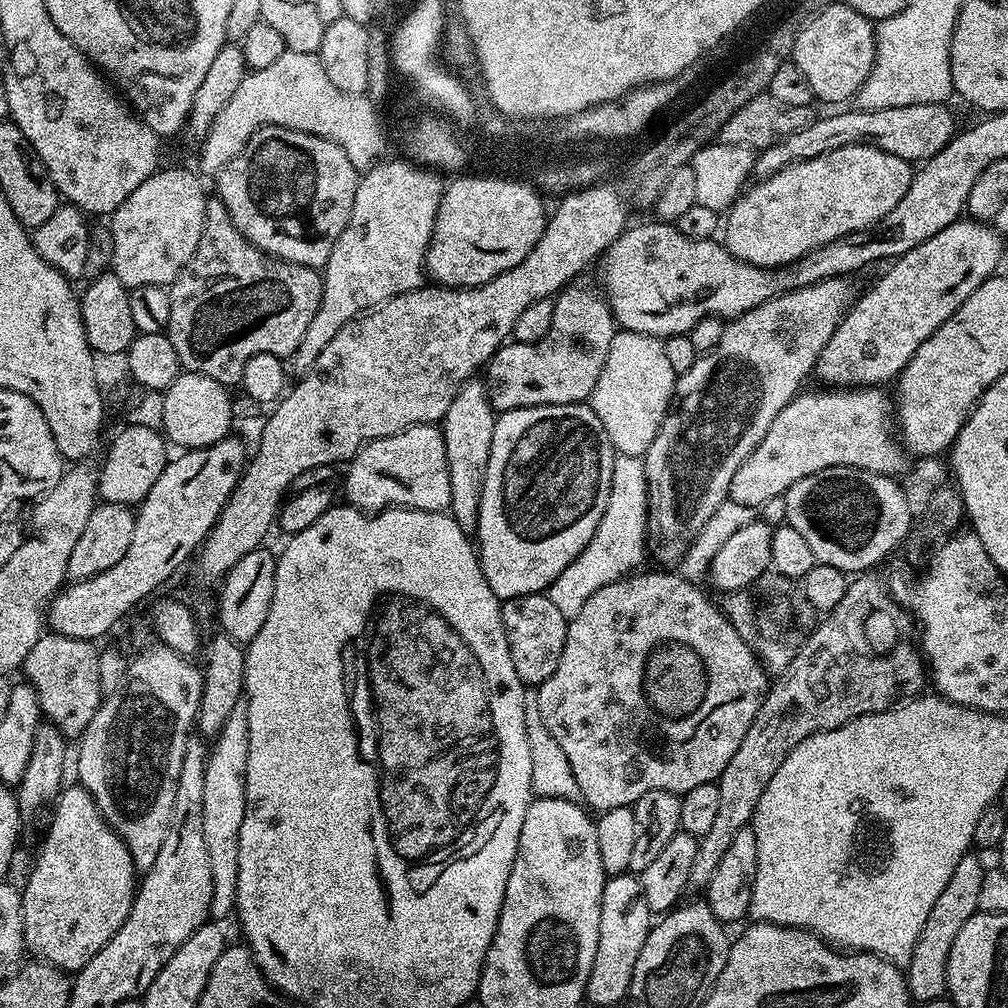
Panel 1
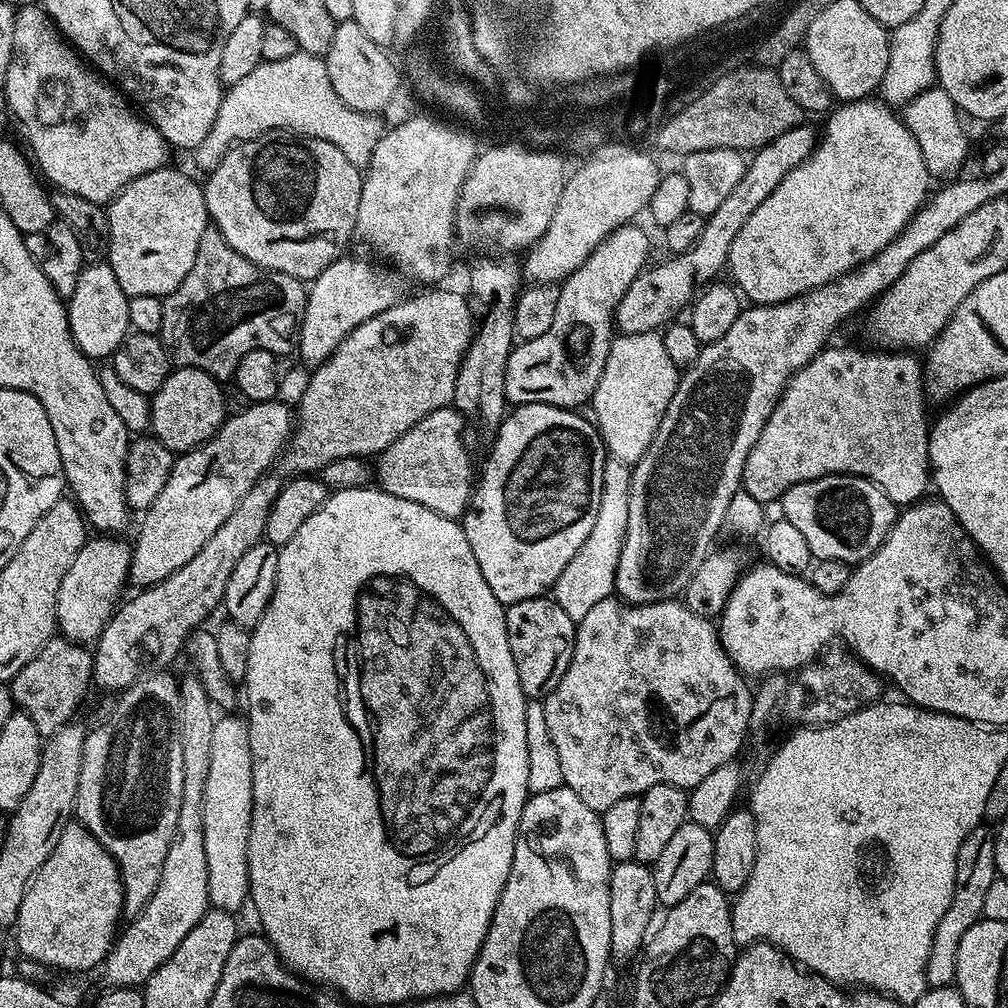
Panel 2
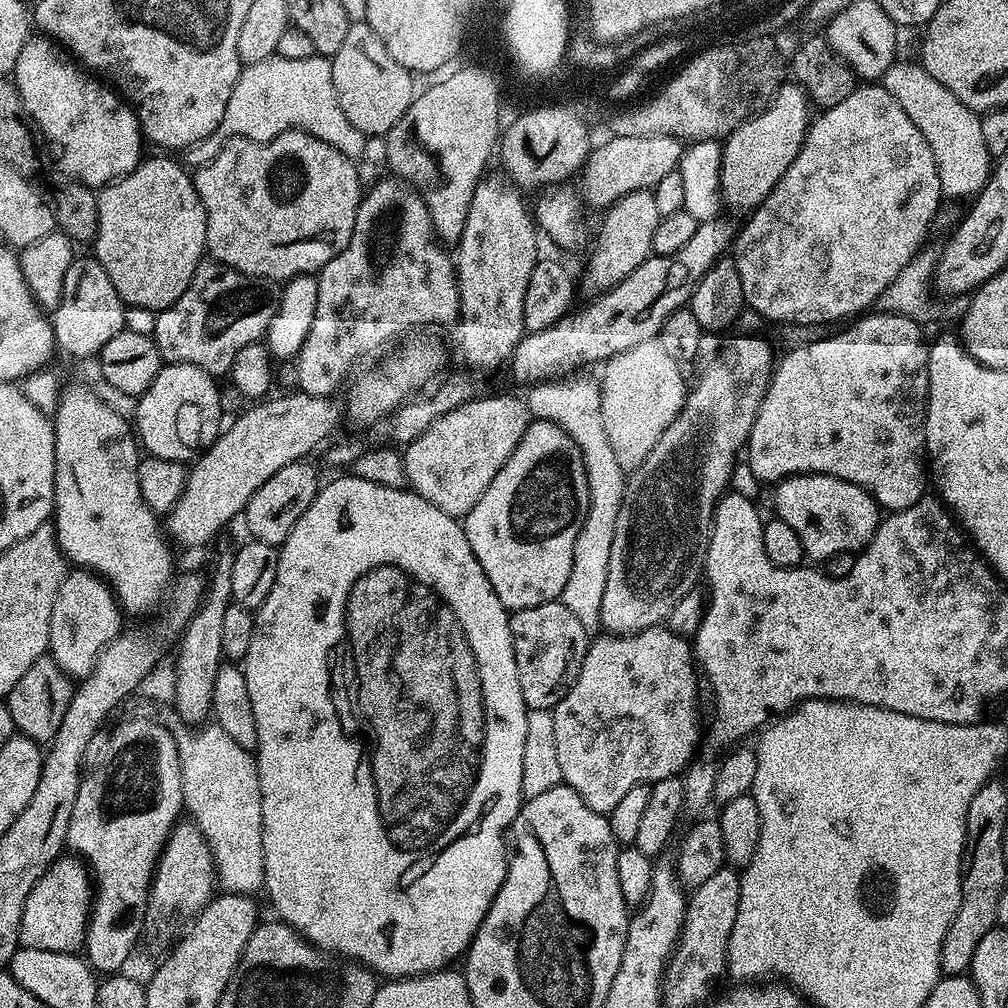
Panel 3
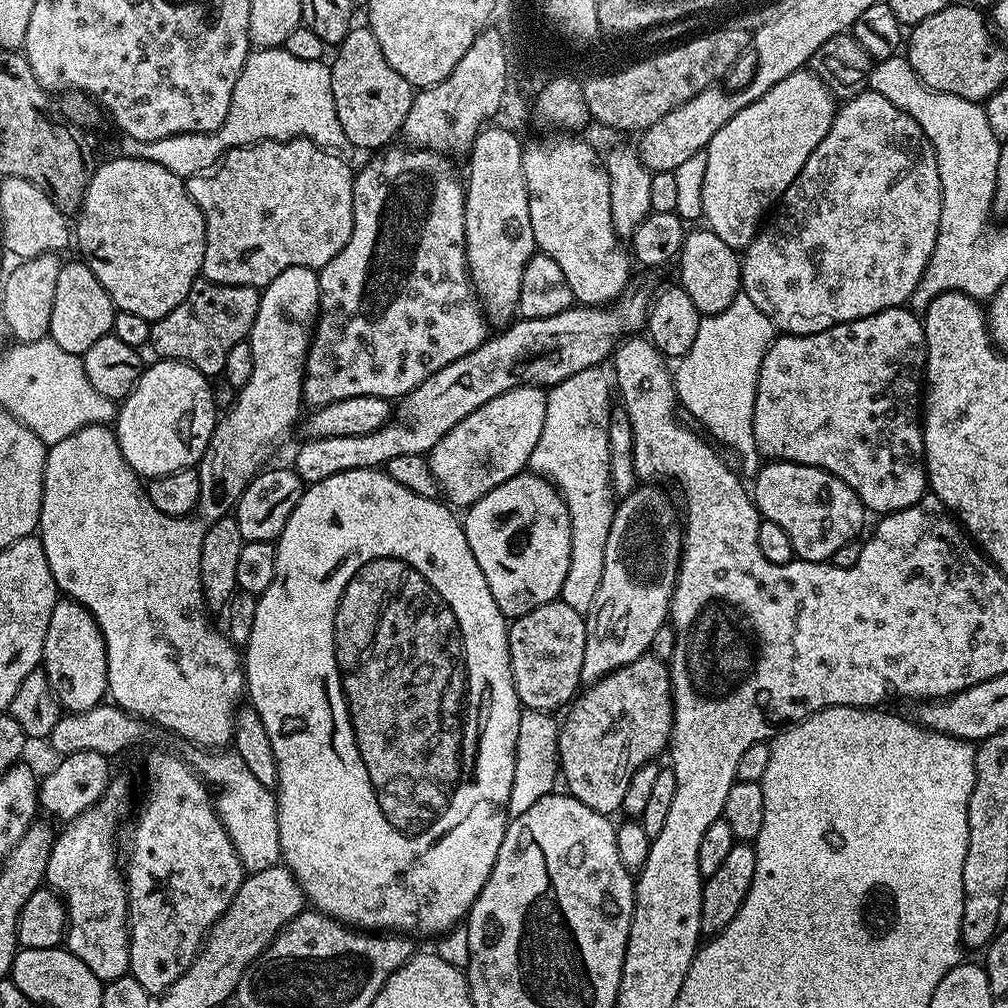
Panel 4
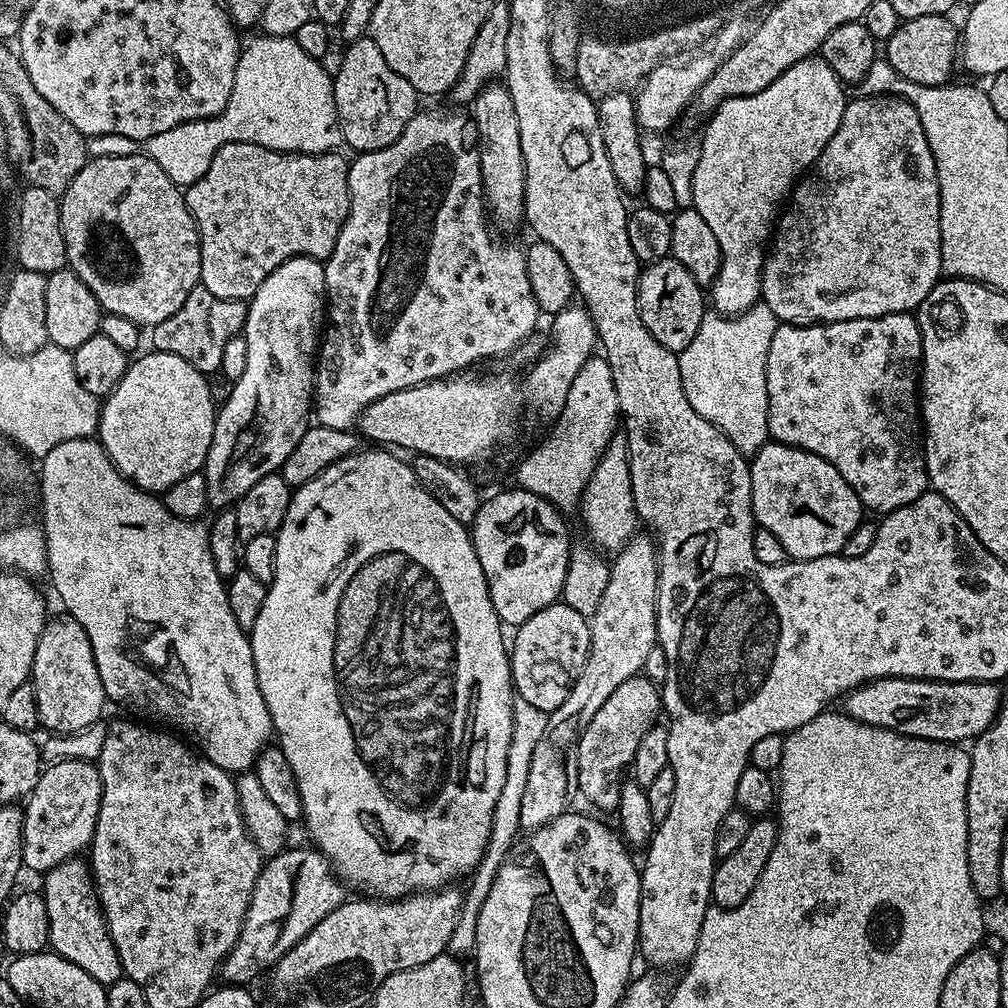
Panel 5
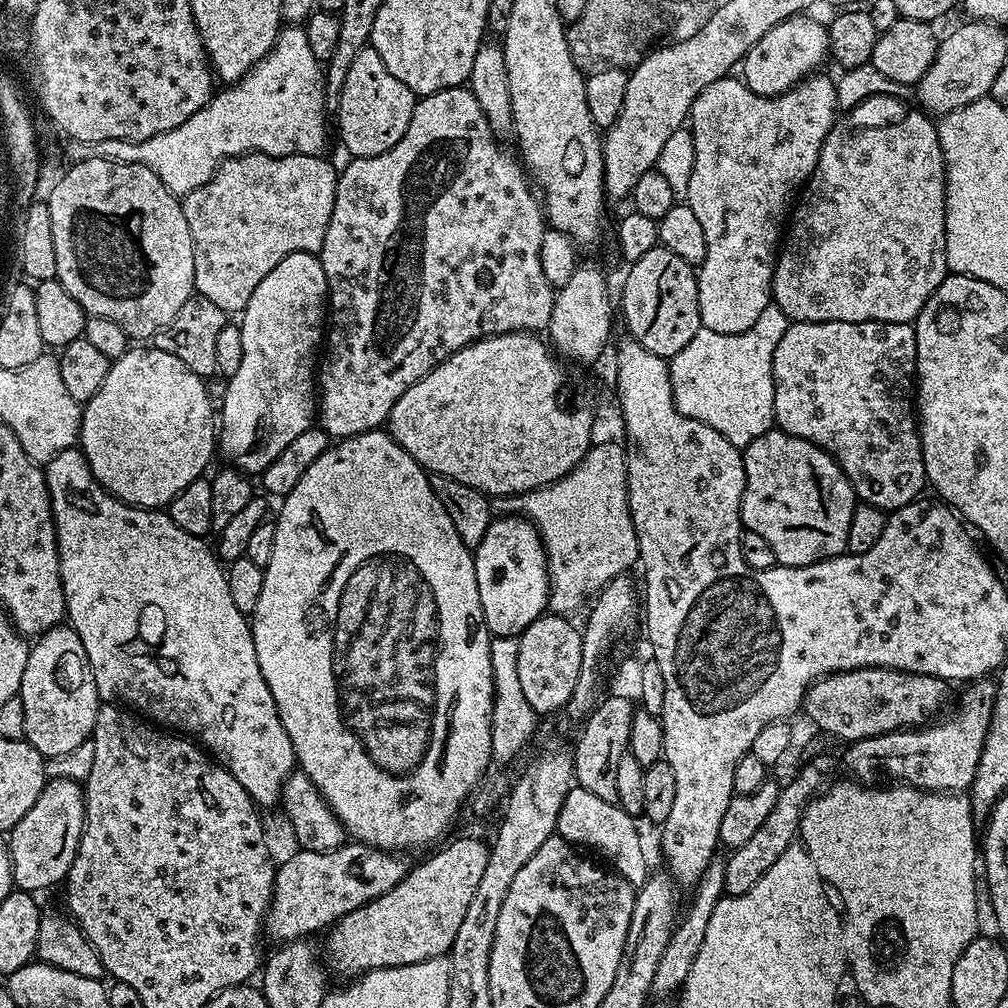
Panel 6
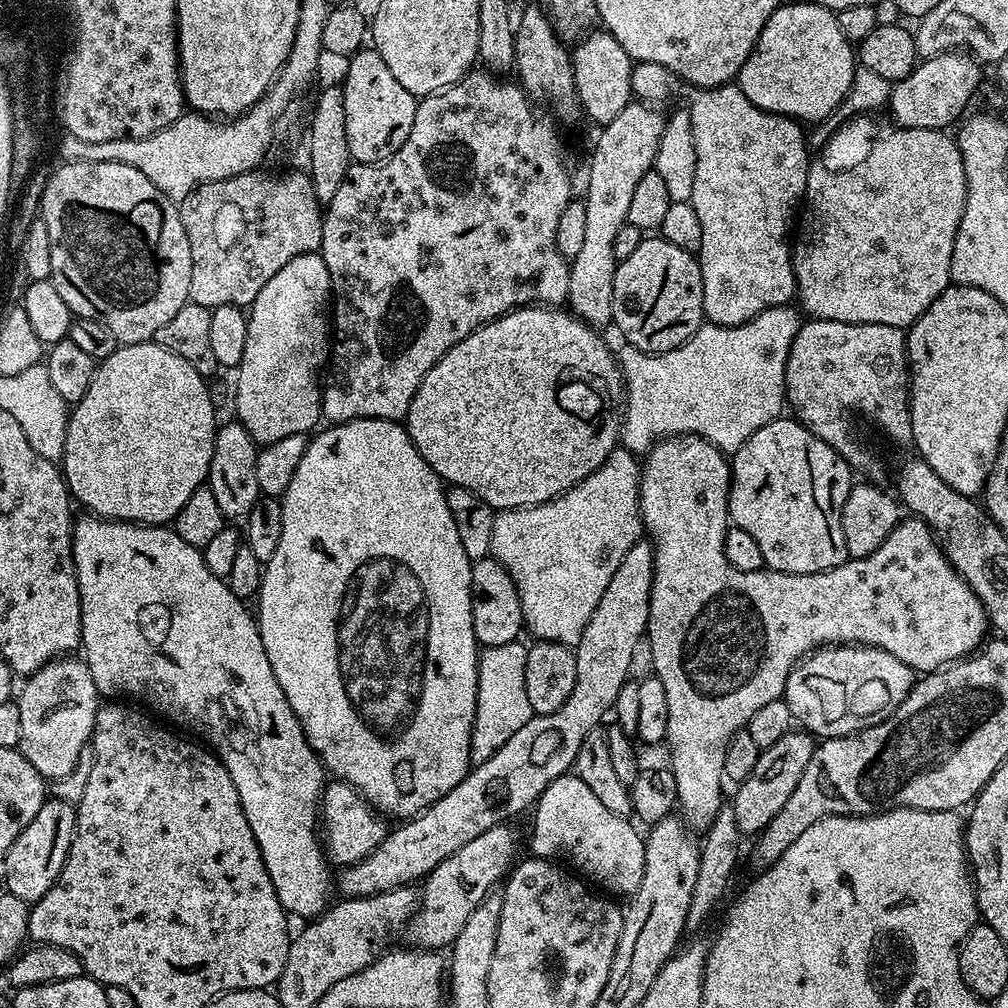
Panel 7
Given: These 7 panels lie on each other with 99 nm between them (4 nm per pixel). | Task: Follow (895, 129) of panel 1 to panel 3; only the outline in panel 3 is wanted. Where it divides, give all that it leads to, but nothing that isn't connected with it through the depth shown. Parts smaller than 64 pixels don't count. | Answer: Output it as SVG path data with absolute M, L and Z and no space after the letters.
M724 219L700 221L698 230L694 230L690 242L687 246L682 246L682 250L678 250L678 254L649 256L642 262L642 266L638 266L638 270L634 270L634 274L626 274L626 278L622 278L622 282L618 282L607 292L599 293L593 299L596 301L586 305L581 312L573 311L571 314L563 316L554 326L541 332L525 334L518 342L510 361L513 378L518 383L524 384L523 386L539 384L559 377L556 375L564 374L578 367L580 363L599 365L601 362L609 360L611 356L622 354L622 350L631 350L633 346L639 346L641 342L657 339L666 318L670 318L670 314L674 314L691 301L694 290L698 286L698 282L702 282L706 270L710 270L710 266L714 266L714 262L718 262L727 253L724 252L727 248L729 251L733 247L738 228L737 225L734 226L730 221Z

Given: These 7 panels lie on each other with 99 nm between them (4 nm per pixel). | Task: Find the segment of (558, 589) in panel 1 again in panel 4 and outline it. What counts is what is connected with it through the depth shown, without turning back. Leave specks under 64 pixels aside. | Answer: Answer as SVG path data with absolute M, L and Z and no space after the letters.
M603 367L578 370L578 374L570 374L562 382L551 385L547 389L546 422L542 426L542 438L538 438L538 446L528 459L528 468L536 475L551 480L566 502L570 514L570 570L566 570L566 582L562 582L559 599L564 601L570 610L586 614L590 606L594 606L594 597L598 594L598 586L602 583L602 570L606 566L606 538L610 538L610 522L616 513L614 493L612 491L612 475L610 474L610 438L608 427L612 421L614 405L614 388L610 376L604 373Z

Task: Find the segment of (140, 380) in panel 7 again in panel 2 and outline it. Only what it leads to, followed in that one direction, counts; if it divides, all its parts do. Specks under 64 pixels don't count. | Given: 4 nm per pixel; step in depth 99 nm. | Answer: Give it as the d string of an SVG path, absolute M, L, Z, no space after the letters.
M181 368L169 371L162 386L151 397L153 437L168 447L174 454L187 452L189 448L210 439L226 419L224 392L221 381L197 368Z

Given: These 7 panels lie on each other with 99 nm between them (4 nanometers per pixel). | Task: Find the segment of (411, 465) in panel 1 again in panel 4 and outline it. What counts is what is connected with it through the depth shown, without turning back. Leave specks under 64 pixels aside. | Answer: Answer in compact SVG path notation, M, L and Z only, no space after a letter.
M523 384L506 394L498 394L486 406L478 406L474 414L466 414L426 456L428 470L443 499L457 509L467 509L478 498L490 494L494 486L502 486L502 482L525 471L538 438L542 438L547 401L548 393L543 387Z

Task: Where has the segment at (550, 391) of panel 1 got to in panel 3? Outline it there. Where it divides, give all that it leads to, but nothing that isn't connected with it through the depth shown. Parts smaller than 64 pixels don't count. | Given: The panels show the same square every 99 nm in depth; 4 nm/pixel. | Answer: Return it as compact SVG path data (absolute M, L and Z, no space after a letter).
M651 191L631 192L626 194L622 199L615 200L613 204L603 213L604 221L600 224L600 229L594 232L594 243L591 245L592 253L588 256L588 265L584 268L584 284L582 280L582 288L591 294L599 294L607 292L608 289L614 287L618 282L622 282L622 278L626 278L626 274L634 274L634 270L638 270L638 266L642 266L642 262L652 255L652 243L654 242L654 229L658 227L660 215L658 214L658 206L654 202Z

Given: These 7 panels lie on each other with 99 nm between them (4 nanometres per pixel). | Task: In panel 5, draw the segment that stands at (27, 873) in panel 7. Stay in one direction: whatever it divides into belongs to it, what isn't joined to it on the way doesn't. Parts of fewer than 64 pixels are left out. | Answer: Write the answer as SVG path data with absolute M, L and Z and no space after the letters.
M63 760L57 764L49 764L43 769L34 786L34 790L26 797L24 809L24 825L22 826L22 846L20 859L23 867L37 874L49 872L66 860L80 854L82 848L87 849L92 843L94 826L98 822L98 810L102 802L102 778L100 769L91 760Z

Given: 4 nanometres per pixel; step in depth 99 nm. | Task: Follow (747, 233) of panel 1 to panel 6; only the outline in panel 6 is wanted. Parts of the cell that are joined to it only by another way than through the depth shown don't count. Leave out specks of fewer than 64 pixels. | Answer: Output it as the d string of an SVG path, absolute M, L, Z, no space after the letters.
M872 96L847 109L825 138L812 176L804 185L790 212L786 231L778 249L772 279L772 300L792 322L898 322L912 324L932 291L949 275L946 262L946 174L944 155L935 123L919 107L903 104L900 96Z

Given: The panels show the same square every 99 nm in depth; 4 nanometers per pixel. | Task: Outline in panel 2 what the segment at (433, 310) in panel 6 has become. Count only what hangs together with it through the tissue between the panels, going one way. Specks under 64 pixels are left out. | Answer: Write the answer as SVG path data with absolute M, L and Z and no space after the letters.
M345 254L326 266L326 270L311 281L306 292L304 317L300 319L298 333L301 362L308 370L327 362L332 357L332 351L348 337L350 330L399 303L405 295L404 287L405 281L398 272L388 272L360 256Z

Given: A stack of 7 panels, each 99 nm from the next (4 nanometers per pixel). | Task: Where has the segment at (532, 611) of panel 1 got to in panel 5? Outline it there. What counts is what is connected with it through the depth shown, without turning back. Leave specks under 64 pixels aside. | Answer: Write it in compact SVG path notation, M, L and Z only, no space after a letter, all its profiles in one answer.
M557 602L538 610L534 618L515 629L516 637L510 640L512 686L519 699L538 706L543 712L553 712L570 694L578 674L588 661L590 650L589 621L578 610L570 610Z

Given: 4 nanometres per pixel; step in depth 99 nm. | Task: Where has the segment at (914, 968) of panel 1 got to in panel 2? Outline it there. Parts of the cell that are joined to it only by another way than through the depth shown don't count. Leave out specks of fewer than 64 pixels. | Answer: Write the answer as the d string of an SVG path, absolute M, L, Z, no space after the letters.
M978 826L960 845L956 859L956 889L954 898L934 930L934 942L930 946L930 958L926 962L926 978L929 988L947 988L956 979L958 966L958 946L962 943L962 934L970 930L983 917L982 905L986 903L986 893L990 882L998 878L996 870L996 842L991 827Z

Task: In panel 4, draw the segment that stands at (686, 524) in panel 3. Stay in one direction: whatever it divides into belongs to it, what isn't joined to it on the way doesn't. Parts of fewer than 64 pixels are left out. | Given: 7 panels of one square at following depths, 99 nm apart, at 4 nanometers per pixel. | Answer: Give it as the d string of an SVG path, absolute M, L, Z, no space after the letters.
M652 482L641 483L616 504L616 513L610 522L610 538L606 538L606 566L602 570L602 583L594 597L594 606L590 606L586 613L588 637L582 658L581 685L596 683L607 672L634 662L651 649L654 634L670 616L672 595L680 573L680 553L683 550L682 524L679 519L672 520L672 500L662 489L655 488Z

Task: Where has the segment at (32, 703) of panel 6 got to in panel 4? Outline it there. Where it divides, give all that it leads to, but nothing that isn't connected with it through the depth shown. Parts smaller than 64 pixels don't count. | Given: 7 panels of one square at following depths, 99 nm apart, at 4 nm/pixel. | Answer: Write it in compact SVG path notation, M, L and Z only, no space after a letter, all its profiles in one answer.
M57 599L46 630L42 671L65 713L85 712L101 703L108 691L106 646L98 622L77 600Z

